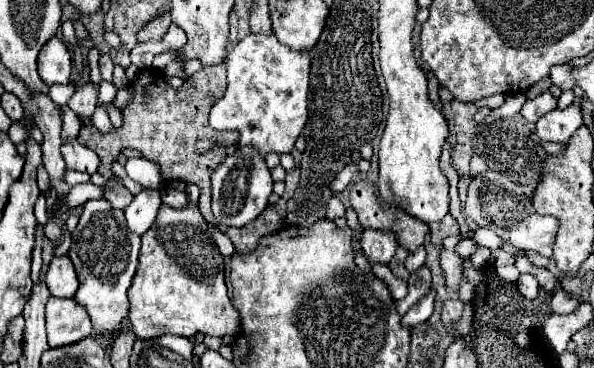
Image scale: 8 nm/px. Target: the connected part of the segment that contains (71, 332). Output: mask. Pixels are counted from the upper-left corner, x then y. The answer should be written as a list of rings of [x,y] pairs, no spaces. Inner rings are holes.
[[[50,297],[46,303],[46,335],[48,335],[48,345],[50,347],[64,347],[78,343],[80,339],[86,339],[92,333],[92,323],[86,319],[86,311],[74,303],[74,299],[58,299]]]

